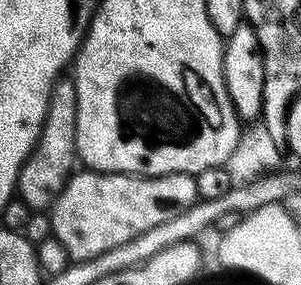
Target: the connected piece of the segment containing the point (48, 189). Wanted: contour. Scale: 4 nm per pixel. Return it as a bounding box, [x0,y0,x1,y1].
[16,80,78,211]

